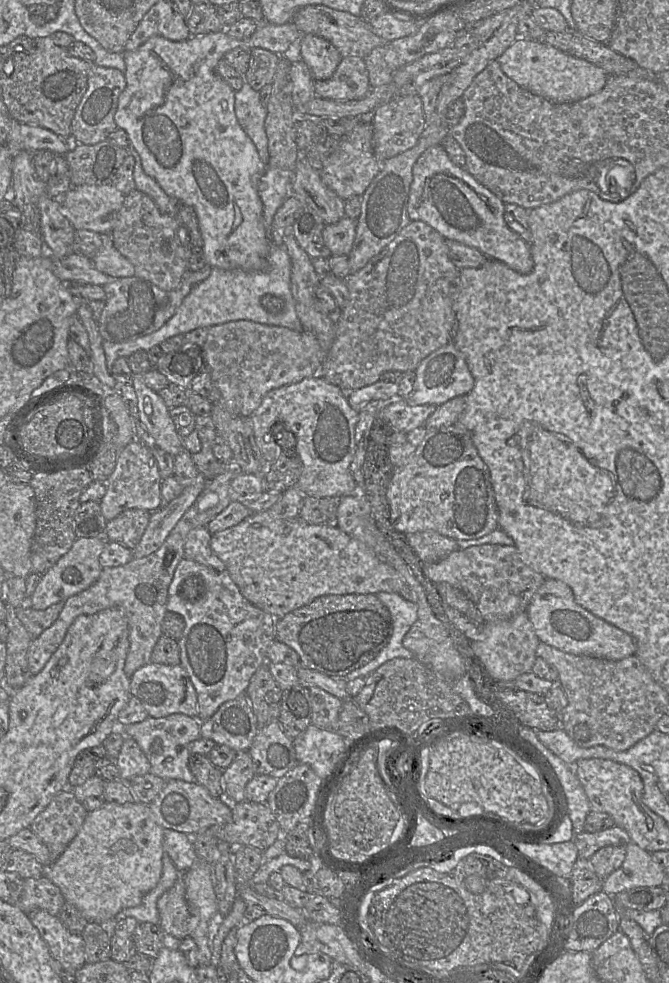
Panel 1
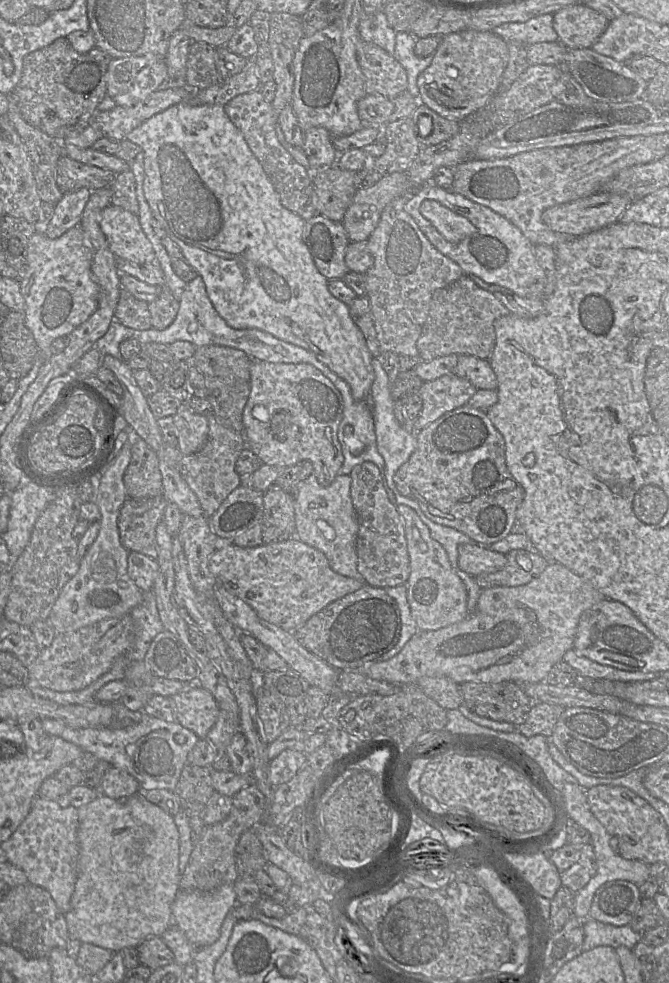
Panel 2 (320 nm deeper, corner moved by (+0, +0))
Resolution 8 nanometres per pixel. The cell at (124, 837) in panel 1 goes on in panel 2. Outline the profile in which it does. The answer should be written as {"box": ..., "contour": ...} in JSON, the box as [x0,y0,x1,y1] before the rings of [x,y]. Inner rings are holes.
{"box":[65,793,180,951],"contour":[[[139,793],[113,799],[99,795],[78,809],[77,879],[70,908],[65,913],[69,937],[112,951],[136,948],[150,937],[160,937],[173,922],[171,906],[180,890],[180,835],[174,817]]]}

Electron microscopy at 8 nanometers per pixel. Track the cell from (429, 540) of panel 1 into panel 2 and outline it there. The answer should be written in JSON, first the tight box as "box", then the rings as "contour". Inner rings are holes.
{"box":[458,543,507,575],"contour":[[[483,543],[458,545],[458,567],[469,575],[500,570],[507,562],[506,555],[483,547]]]}

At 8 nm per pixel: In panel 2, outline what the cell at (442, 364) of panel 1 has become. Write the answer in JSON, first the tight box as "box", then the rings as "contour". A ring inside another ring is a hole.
{"box":[453,354,497,389],"contour":[[[462,354],[453,374],[468,380],[477,389],[497,389],[497,378],[488,359]]]}

